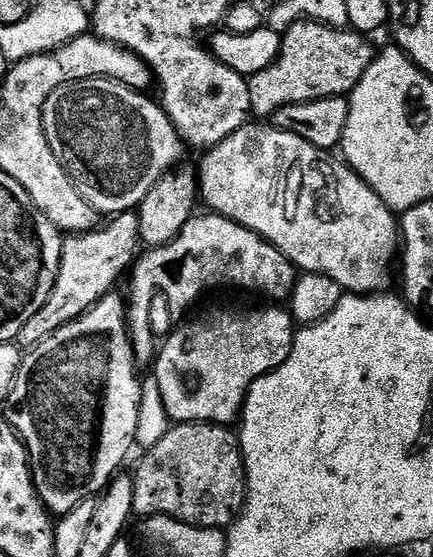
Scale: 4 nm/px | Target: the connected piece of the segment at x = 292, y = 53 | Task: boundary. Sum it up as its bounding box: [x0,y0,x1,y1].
[247,18,374,118]

